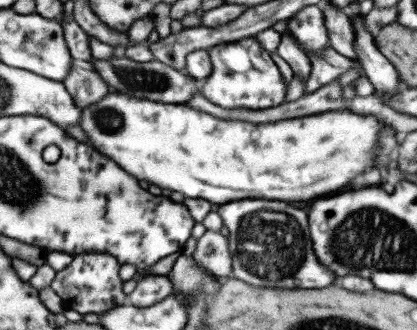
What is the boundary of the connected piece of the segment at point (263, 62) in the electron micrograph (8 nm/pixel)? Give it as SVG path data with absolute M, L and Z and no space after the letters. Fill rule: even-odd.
M254 36L230 42L218 43L207 49L211 71L204 84L199 86L203 97L223 109L243 109L251 111L266 110L284 103L286 85L277 70L275 63L269 58L269 53L257 42Z

